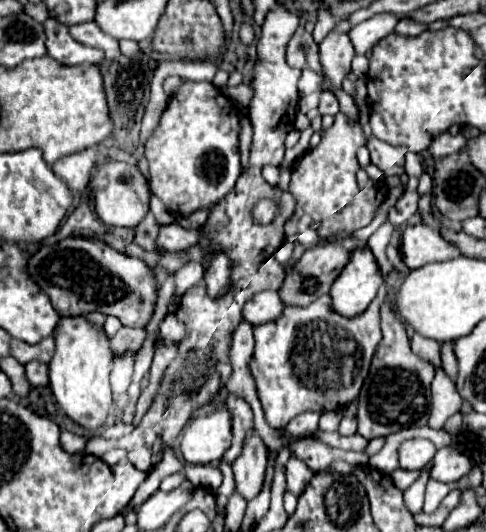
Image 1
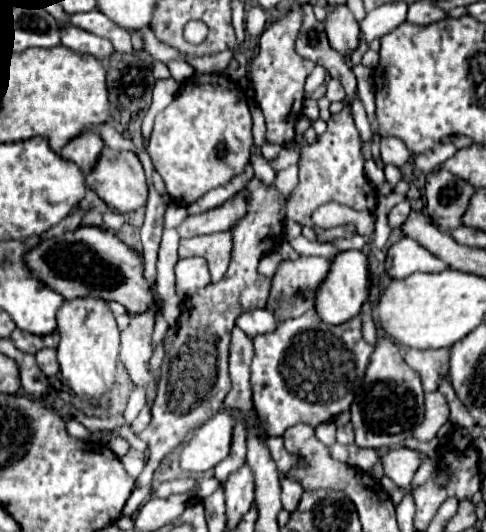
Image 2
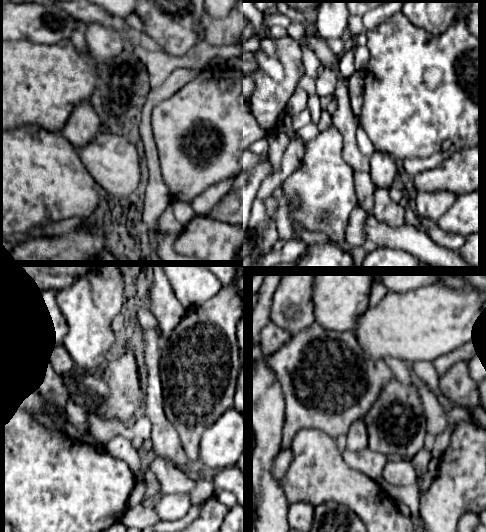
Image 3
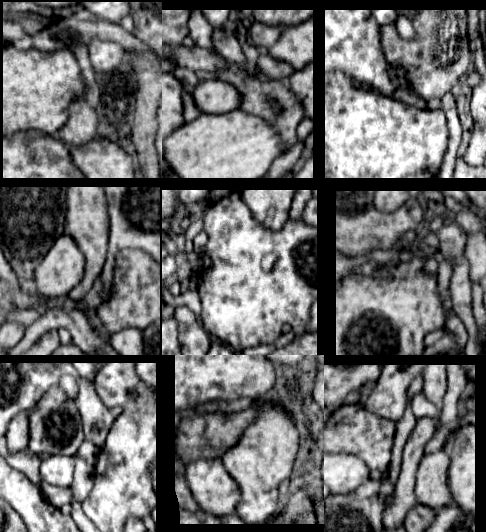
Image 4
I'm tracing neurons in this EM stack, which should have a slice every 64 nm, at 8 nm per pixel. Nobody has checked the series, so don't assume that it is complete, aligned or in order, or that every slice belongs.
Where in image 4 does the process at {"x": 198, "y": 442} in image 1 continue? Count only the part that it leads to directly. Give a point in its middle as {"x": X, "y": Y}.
{"x": 61, "y": 270}

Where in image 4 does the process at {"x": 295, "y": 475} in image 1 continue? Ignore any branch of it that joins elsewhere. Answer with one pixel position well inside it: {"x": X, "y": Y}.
{"x": 127, "y": 343}

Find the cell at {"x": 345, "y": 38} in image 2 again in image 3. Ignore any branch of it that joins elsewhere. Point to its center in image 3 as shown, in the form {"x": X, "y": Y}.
{"x": 333, "y": 15}

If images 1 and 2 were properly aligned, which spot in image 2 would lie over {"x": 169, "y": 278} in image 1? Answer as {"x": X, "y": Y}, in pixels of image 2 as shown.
{"x": 177, "y": 268}

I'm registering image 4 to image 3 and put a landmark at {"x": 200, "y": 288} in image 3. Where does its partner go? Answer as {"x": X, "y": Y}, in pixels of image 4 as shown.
{"x": 346, "y": 474}

